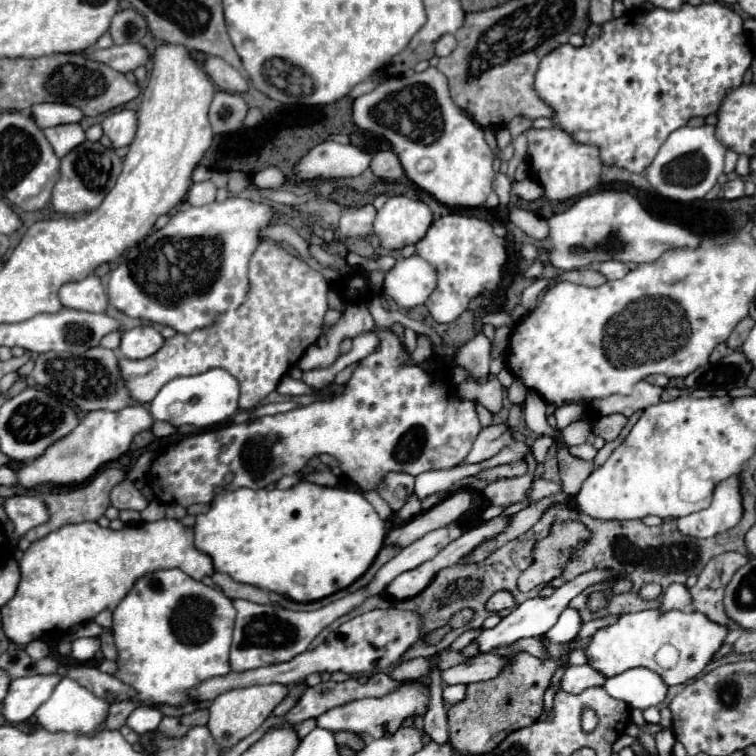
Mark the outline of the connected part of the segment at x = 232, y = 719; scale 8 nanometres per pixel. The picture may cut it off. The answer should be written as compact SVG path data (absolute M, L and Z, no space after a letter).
M271 683L271 685L253 685L253 687L231 689L231 691L221 693L219 697L215 697L209 707L207 727L209 727L211 735L215 737L217 745L221 749L231 749L235 743L239 743L241 739L251 735L273 713L273 709L287 697L287 693L289 693L287 685L281 687L279 683Z

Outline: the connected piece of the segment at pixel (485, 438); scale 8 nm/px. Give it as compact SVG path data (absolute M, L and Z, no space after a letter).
M505 423L503 425L489 425L479 433L479 437L473 443L465 463L481 463L481 461L497 455L511 441L513 441L513 437L511 437L511 431Z

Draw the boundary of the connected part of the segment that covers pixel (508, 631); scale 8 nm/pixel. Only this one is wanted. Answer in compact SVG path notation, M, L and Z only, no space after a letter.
M595 569L595 571L589 571L589 573L585 573L585 575L579 575L577 579L565 583L565 585L563 585L561 589L557 589L551 597L535 597L535 599L529 599L529 601L521 603L511 615L507 615L505 619L501 619L501 623L499 623L497 627L493 627L493 629L483 629L483 631L479 633L479 637L475 639L479 651L481 651L481 653L491 653L493 649L497 649L497 647L507 647L507 645L511 645L511 643L515 643L515 641L519 641L519 639L523 639L523 637L545 635L545 631L549 631L549 627L553 627L553 623L557 623L561 611L565 611L567 603L569 603L573 597L577 597L583 589L591 587L593 583L603 581L603 579L611 577L611 575L613 575L613 571L599 571L599 569Z

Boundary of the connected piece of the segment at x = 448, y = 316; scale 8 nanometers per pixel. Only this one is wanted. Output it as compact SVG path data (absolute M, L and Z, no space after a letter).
M449 213L433 221L427 235L415 245L417 255L437 267L437 287L427 299L427 309L437 323L455 321L467 307L473 297L479 293L491 293L501 281L501 271L507 261L505 241L493 233L493 227L487 221L465 217L459 213Z

